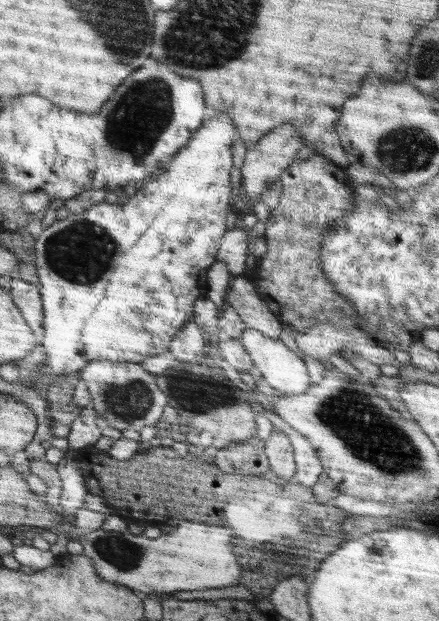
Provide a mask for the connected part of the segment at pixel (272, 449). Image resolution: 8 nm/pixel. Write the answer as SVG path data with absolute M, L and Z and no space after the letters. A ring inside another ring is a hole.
M273 428L270 435L264 440L264 444L270 470L286 482L290 482L296 472L296 465L289 436L284 431Z

